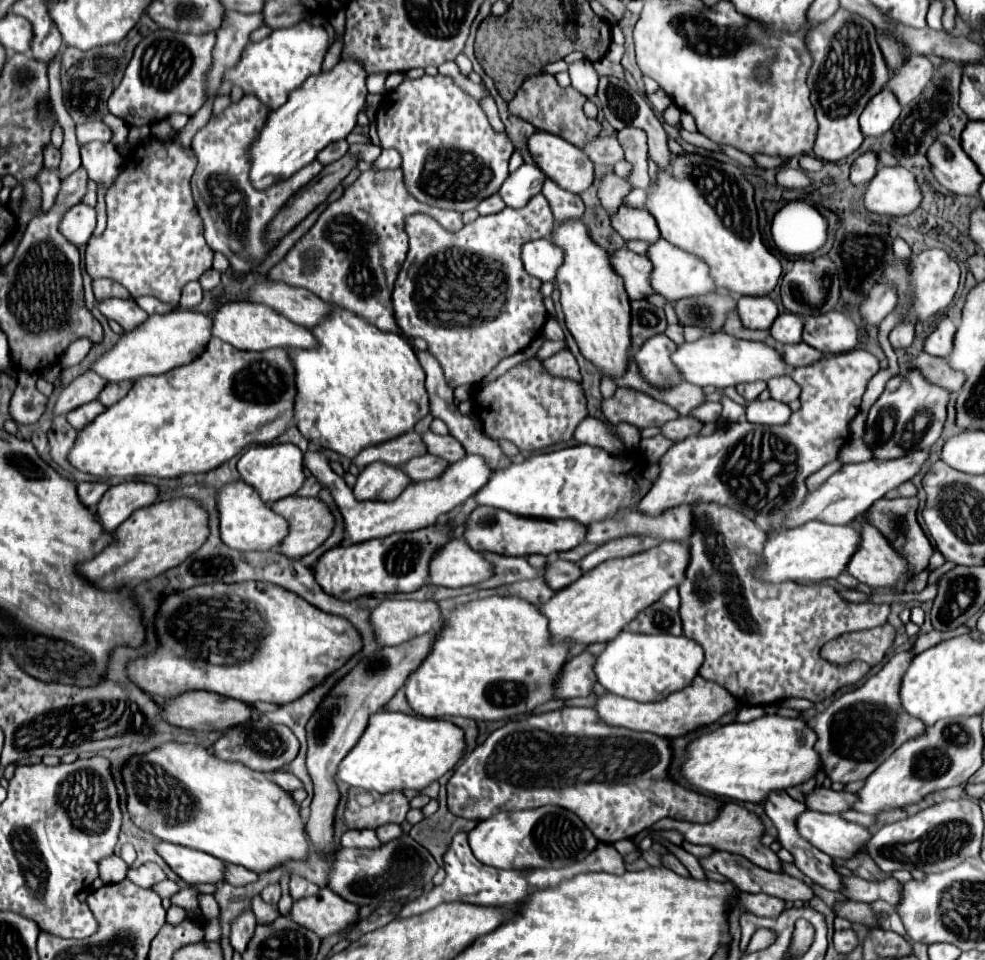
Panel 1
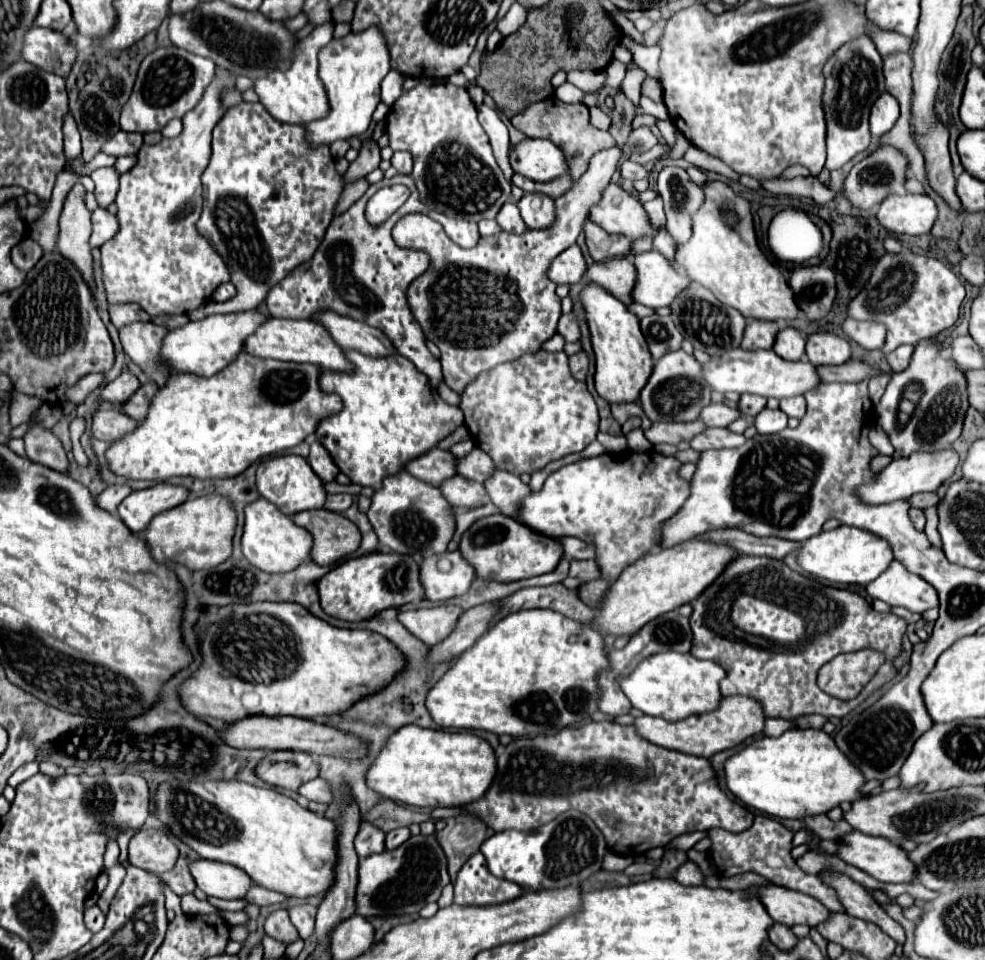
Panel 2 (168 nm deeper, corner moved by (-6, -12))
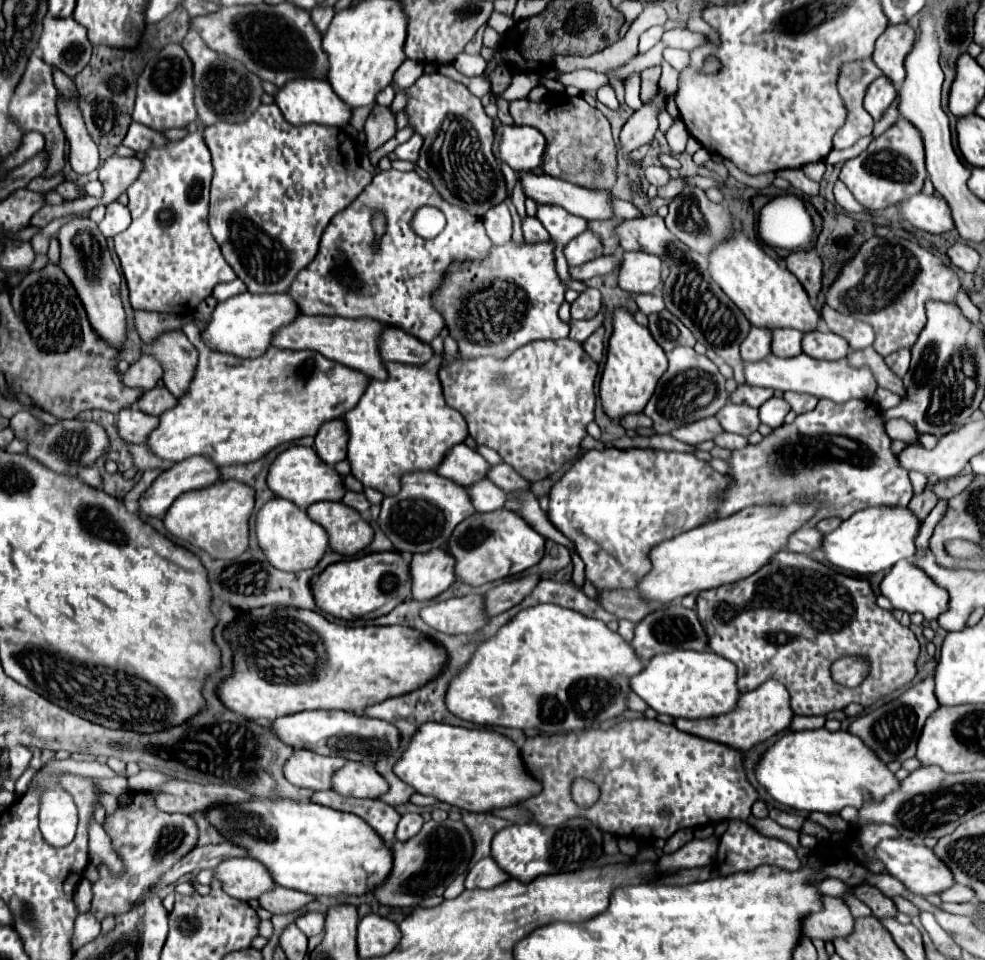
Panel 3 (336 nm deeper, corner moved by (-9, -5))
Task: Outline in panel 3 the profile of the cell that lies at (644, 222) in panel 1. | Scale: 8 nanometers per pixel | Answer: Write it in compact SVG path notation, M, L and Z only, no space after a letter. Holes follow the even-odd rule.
M524 172L518 174L526 198L532 198L536 204L554 204L562 206L574 216L588 220L608 220L612 218L612 208L608 202L608 192L588 190L548 174Z

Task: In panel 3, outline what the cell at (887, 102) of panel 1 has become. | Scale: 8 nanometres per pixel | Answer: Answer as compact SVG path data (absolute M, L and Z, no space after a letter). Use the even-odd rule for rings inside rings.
M876 78L864 96L864 108L870 112L870 116L874 120L878 120L882 116L882 112L892 104L892 100L896 98L896 90L892 86L892 82L888 82L888 78Z

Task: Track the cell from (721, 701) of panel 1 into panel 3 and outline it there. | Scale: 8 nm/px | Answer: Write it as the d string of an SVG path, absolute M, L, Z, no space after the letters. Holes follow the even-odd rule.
M768 680L762 686L758 686L752 692L746 692L740 696L740 702L736 706L736 710L716 716L716 718L702 718L702 720L684 720L678 718L674 724L678 730L706 738L706 740L716 740L722 744L728 744L732 748L738 750L750 750L760 742L766 742L768 738L776 736L778 732L790 728L790 722L794 718L794 712L790 708L790 694L788 690L776 682L776 680Z

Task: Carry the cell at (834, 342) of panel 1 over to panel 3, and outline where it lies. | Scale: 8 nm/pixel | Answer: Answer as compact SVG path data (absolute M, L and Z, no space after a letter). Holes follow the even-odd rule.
M808 332L802 338L802 352L816 360L840 360L848 356L850 346L844 338L832 332Z

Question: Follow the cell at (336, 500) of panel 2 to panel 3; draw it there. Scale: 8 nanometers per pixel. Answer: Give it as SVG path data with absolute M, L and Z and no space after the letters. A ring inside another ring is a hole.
M348 490L342 502L344 502L346 506L350 506L350 508L358 510L360 514L366 514L366 496L364 496L364 494L358 494L358 492L350 492L350 490Z

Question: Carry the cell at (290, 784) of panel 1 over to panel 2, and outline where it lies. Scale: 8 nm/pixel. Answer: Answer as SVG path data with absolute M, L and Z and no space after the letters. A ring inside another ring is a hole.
M313 779L313 781L307 781L305 785L301 785L297 789L297 793L301 797L305 797L307 801L319 801L319 803L331 803L333 801L333 795L331 795L331 789L327 787L327 783L323 779Z

